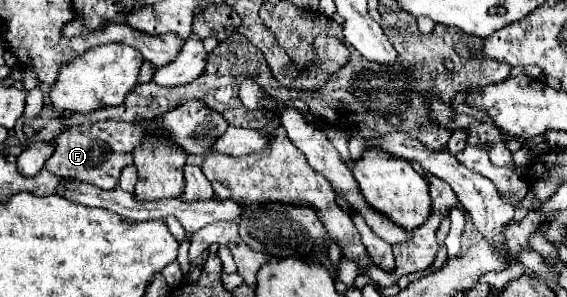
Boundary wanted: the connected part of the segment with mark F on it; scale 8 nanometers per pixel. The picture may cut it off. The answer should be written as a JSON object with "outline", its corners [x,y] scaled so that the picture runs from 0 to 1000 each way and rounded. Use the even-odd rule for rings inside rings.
{"outline":[[[205,404],[123,424],[99,465],[99,505],[78,566],[106,599],[145,606],[180,640],[198,640],[208,620],[215,566],[233,545],[229,525],[233,498],[247,485],[250,465],[254,465],[254,438],[243,418],[222,418]]]}

